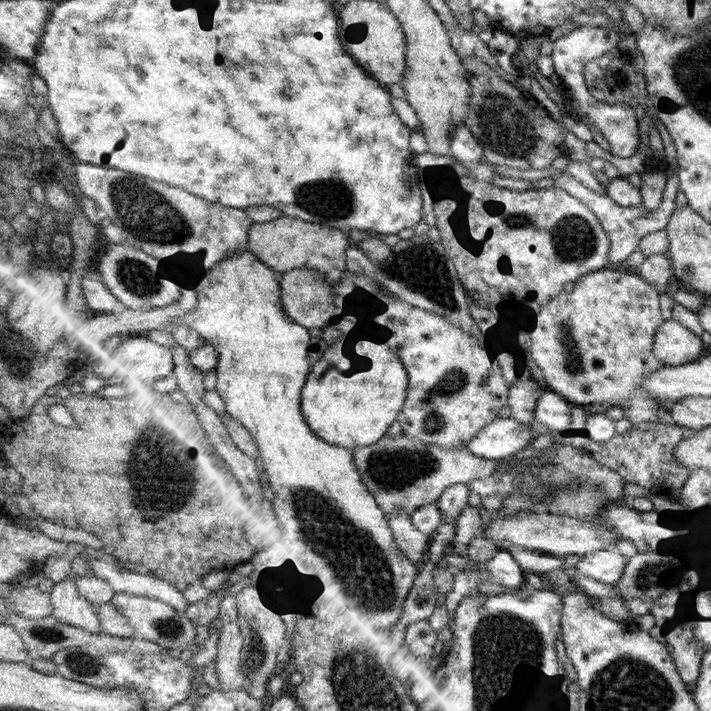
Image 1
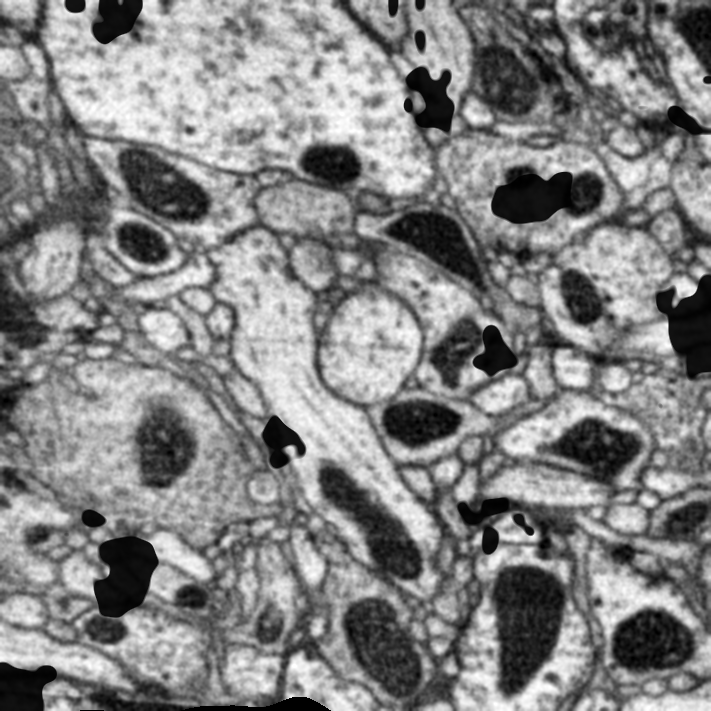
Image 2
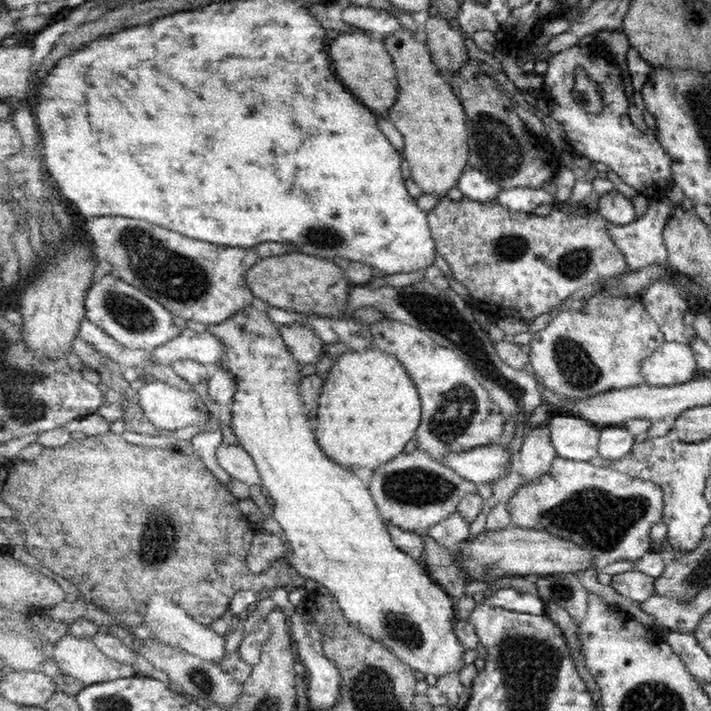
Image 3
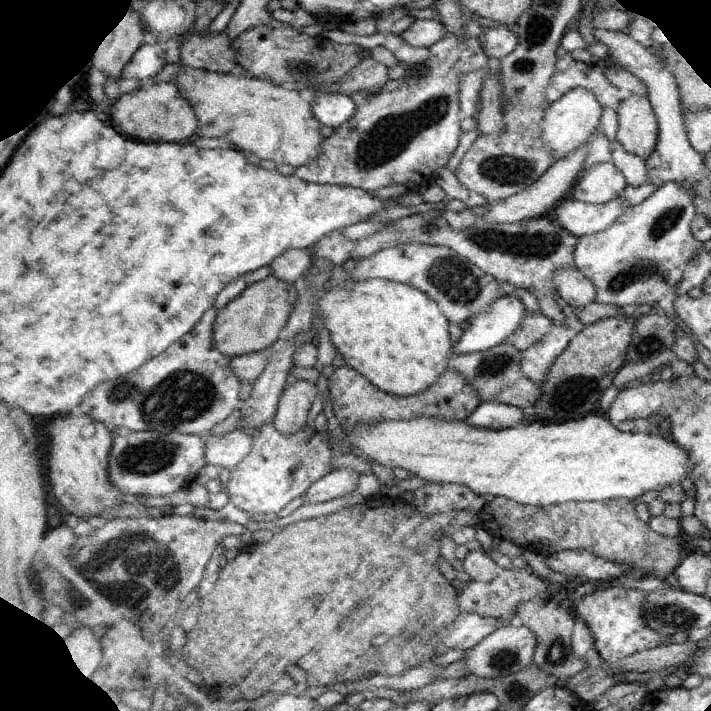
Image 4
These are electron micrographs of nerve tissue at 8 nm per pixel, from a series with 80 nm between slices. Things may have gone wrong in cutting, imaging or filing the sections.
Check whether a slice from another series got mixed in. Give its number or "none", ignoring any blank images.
none

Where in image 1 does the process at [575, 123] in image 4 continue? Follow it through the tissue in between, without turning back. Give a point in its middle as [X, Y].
[675, 344]

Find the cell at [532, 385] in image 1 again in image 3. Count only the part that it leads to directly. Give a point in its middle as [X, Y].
[538, 453]

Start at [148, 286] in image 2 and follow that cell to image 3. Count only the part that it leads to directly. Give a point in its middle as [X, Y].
[204, 348]

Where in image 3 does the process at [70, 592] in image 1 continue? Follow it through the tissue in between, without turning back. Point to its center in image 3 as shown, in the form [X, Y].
[77, 656]

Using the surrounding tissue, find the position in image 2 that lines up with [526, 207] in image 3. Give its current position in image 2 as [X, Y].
[534, 139]

